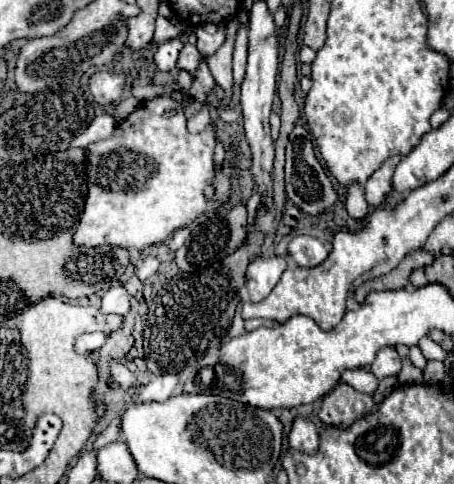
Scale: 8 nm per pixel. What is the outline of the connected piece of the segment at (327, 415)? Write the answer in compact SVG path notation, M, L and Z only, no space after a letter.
M338 384L334 390L330 390L324 396L324 402L322 402L318 416L324 424L342 426L342 428L350 426L358 418L354 412L356 400L362 400L366 404L366 410L372 408L372 396L370 394L360 394L346 384Z

